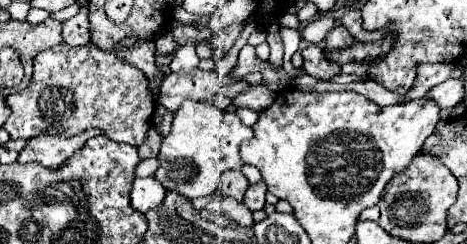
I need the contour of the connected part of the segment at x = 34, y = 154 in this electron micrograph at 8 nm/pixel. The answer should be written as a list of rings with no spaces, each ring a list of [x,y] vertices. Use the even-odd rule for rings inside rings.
[[[83,131],[71,139],[59,135],[33,137],[19,151],[17,163],[39,163],[43,167],[59,167],[67,157],[71,157],[79,147],[83,147],[89,137],[95,135],[101,135],[101,131]]]

